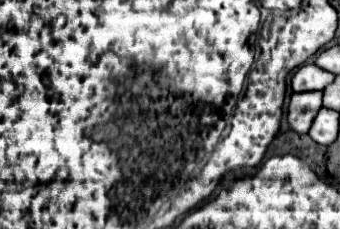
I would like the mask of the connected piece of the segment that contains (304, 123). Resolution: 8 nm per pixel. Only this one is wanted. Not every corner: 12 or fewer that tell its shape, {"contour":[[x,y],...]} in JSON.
{"contour":[[322,91],[294,93],[288,107],[290,127],[308,133]]}

